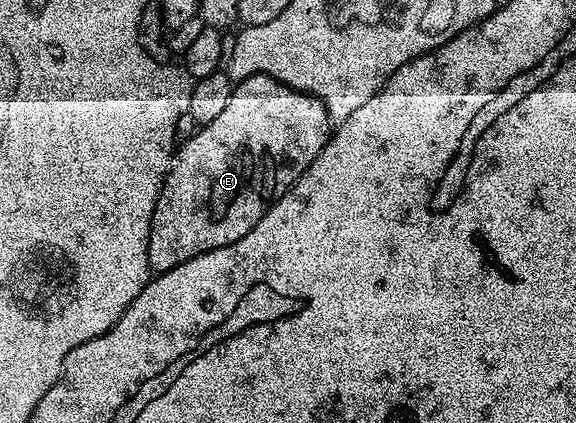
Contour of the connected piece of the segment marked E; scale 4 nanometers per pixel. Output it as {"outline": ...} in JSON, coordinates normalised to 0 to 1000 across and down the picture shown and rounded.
{"outline":[[[444,175],[429,189],[410,196],[401,217],[401,236],[396,241],[394,255],[387,255],[387,267],[375,284],[366,284],[366,293],[337,305],[330,324],[319,329],[300,357],[300,376],[293,390],[293,402],[286,409],[286,423],[273,466],[266,527],[259,551],[260,641],[267,650],[276,650],[339,605],[352,605],[373,586],[387,586],[408,577],[408,567],[422,567],[422,558],[429,558],[429,548],[436,548],[436,539],[443,539],[443,530],[450,530],[450,520],[457,520],[457,511],[474,482],[483,478],[516,433],[519,416],[526,416],[526,407],[533,407],[536,390],[550,376],[557,352],[571,336],[573,314],[575,291],[568,255],[545,222],[528,222],[523,213],[507,213],[505,206],[481,194],[462,175]]]}

